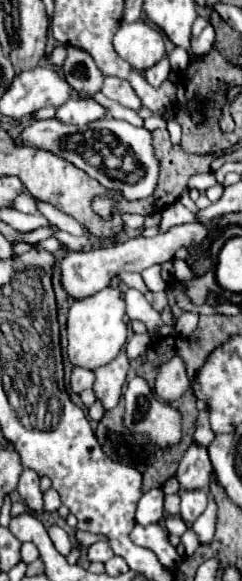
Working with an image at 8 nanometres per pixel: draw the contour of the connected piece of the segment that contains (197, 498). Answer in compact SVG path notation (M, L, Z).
M181 491L181 517L191 525L207 507L207 491Z

